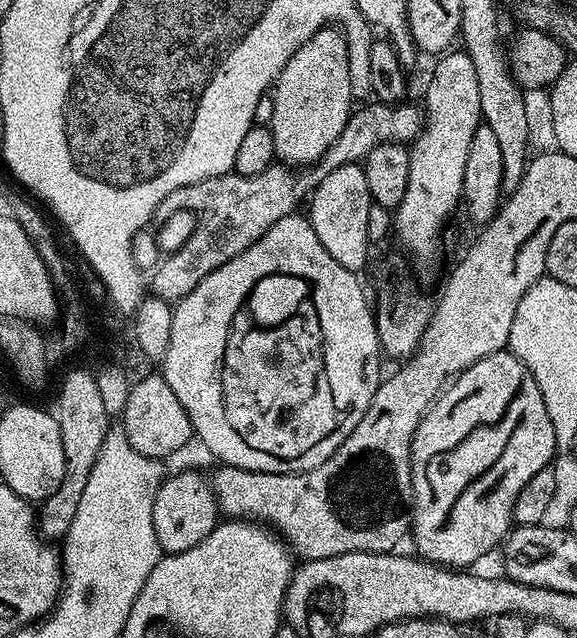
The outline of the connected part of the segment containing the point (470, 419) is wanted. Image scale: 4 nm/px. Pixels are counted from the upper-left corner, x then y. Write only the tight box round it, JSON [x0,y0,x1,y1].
[409,350,557,570]

